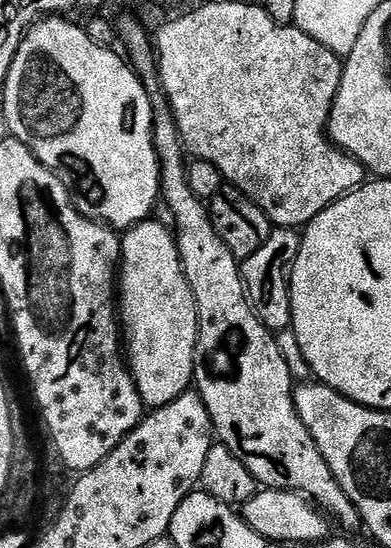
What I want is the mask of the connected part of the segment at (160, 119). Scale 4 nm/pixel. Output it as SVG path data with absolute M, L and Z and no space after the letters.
M124 16L118 20L118 40L122 48L124 44L123 51L126 53L126 59L132 65L136 77L142 82L150 98L152 137L160 159L160 195L174 214L173 227L178 254L182 258L182 270L186 274L186 282L190 282L190 290L194 294L194 302L198 310L194 388L199 392L202 402L206 402L215 439L226 445L234 454L234 458L242 458L242 466L246 466L246 470L254 474L257 485L281 488L287 492L299 492L301 496L308 497L317 508L327 513L335 523L337 520L344 528L359 529L362 521L354 502L350 502L346 490L338 486L330 466L326 466L326 458L322 458L322 450L318 450L310 430L306 430L298 414L294 381L290 368L279 350L277 337L268 331L267 326L261 322L252 308L252 303L248 301L241 261L236 260L234 254L230 254L230 250L226 247L226 242L218 238L218 230L214 230L214 222L208 213L207 203L200 200L198 194L194 194L194 190L190 190L186 149L180 141L176 118L160 81L160 65L153 33L147 32L134 17Z

